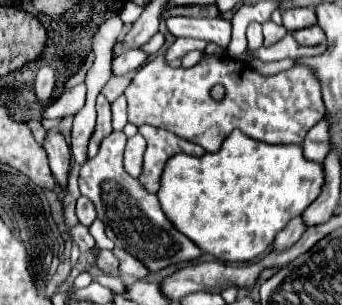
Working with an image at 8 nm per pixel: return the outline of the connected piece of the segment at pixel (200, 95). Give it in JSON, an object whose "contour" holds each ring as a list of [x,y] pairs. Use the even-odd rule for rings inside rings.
{"contour":[[[163,55],[151,57],[149,63],[145,63],[143,67],[137,69],[135,77],[131,79],[129,87],[125,89],[125,97],[127,97],[127,103],[129,103],[129,123],[133,123],[133,125],[137,125],[137,127],[139,127],[139,125],[153,125],[153,127],[159,127],[159,129],[167,129],[167,131],[171,131],[171,133],[175,133],[175,135],[179,135],[179,137],[191,141],[191,143],[201,145],[205,151],[217,151],[217,149],[221,147],[223,139],[225,139],[233,129],[239,129],[239,131],[243,131],[245,135],[253,137],[253,139],[257,139],[257,141],[265,141],[265,143],[303,143],[305,133],[325,115],[325,105],[323,105],[323,99],[321,99],[319,83],[317,83],[317,79],[313,77],[313,73],[311,73],[307,67],[299,67],[299,65],[297,65],[297,67],[291,67],[289,71],[281,71],[281,73],[277,73],[277,75],[261,75],[261,73],[257,73],[247,61],[233,59],[233,57],[217,57],[217,55],[205,55],[197,65],[189,67],[189,69],[185,69],[185,67],[177,67],[177,69],[175,69],[175,67],[169,67],[169,65],[163,61]],[[217,83],[221,83],[221,85],[225,87],[225,97],[223,97],[223,101],[213,101],[213,99],[209,97],[209,89],[211,89],[213,85],[217,85]]]}

